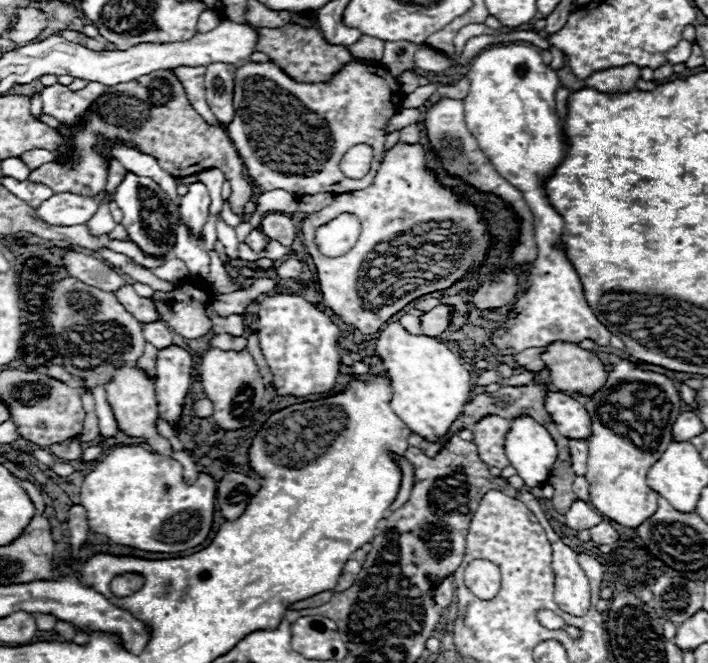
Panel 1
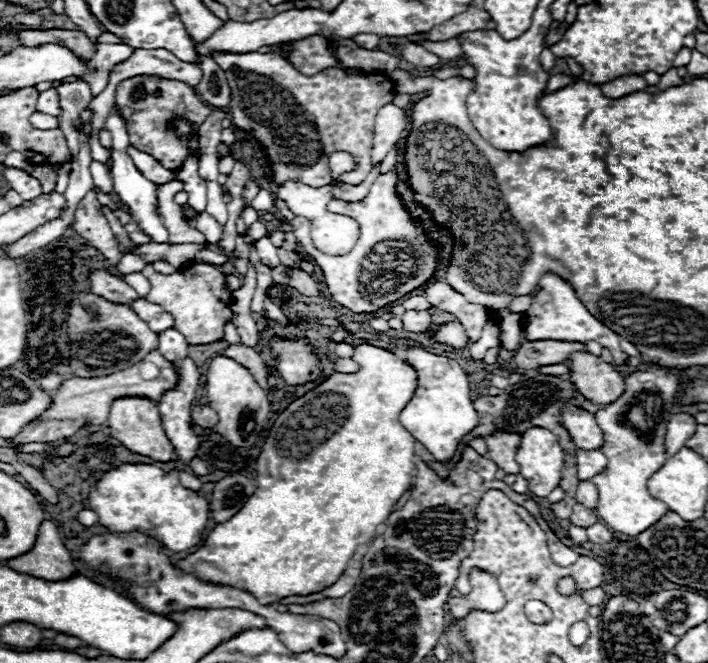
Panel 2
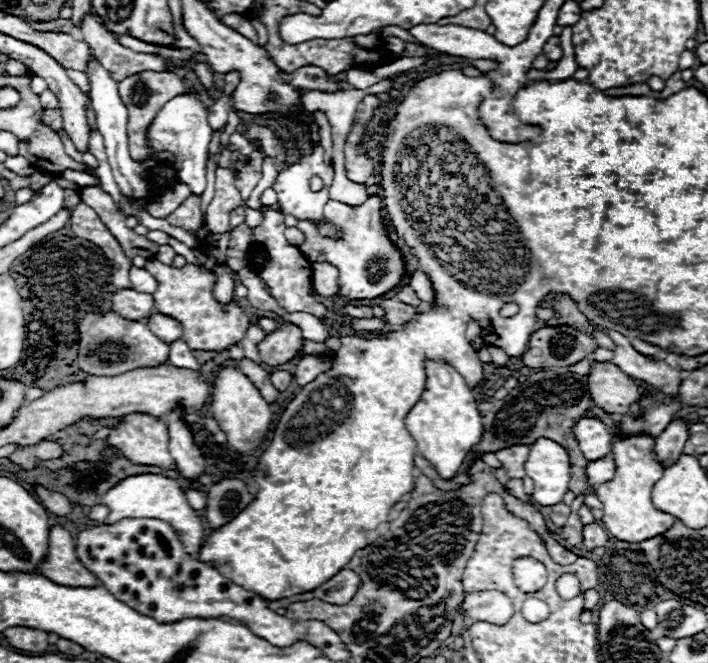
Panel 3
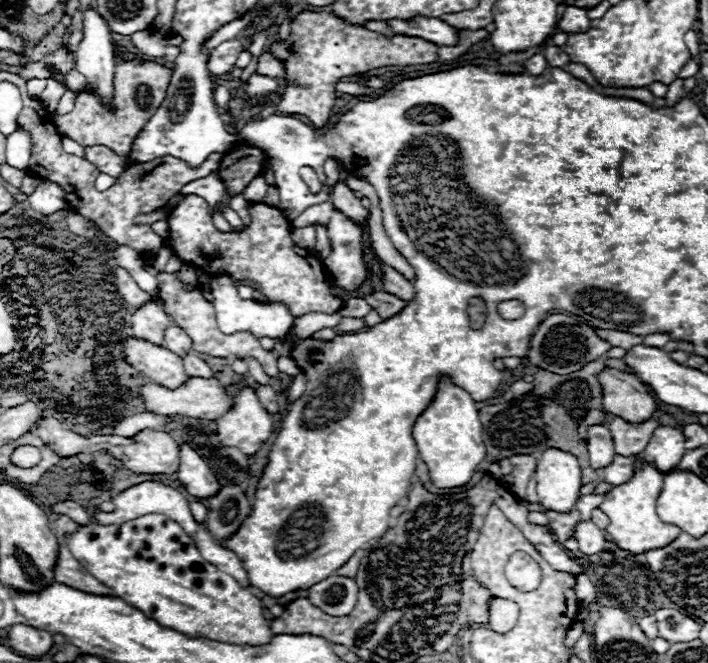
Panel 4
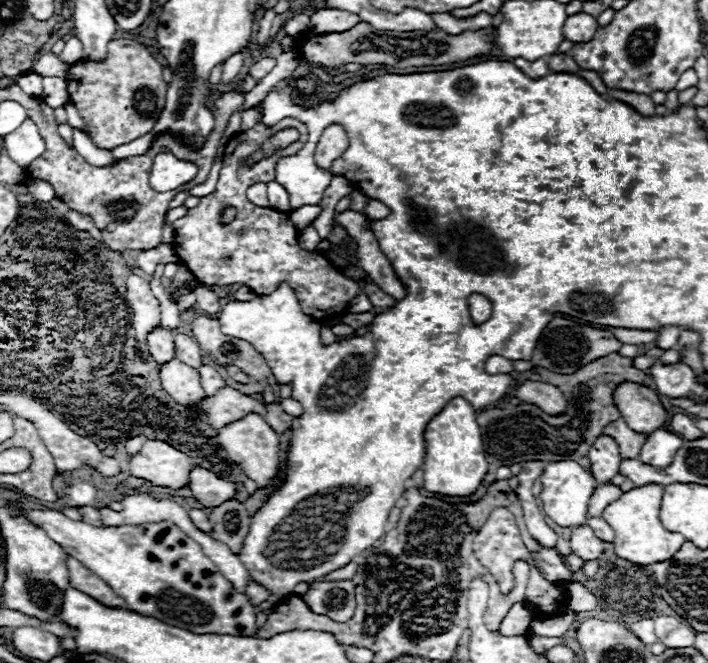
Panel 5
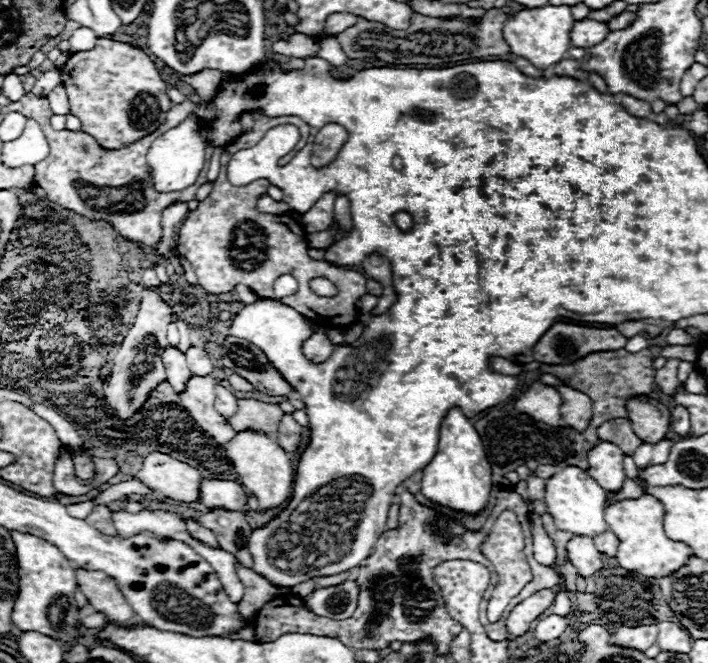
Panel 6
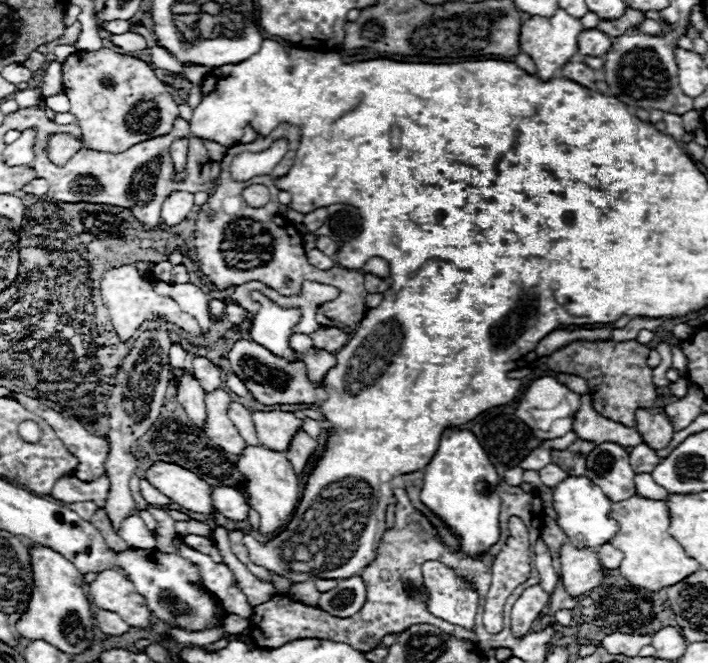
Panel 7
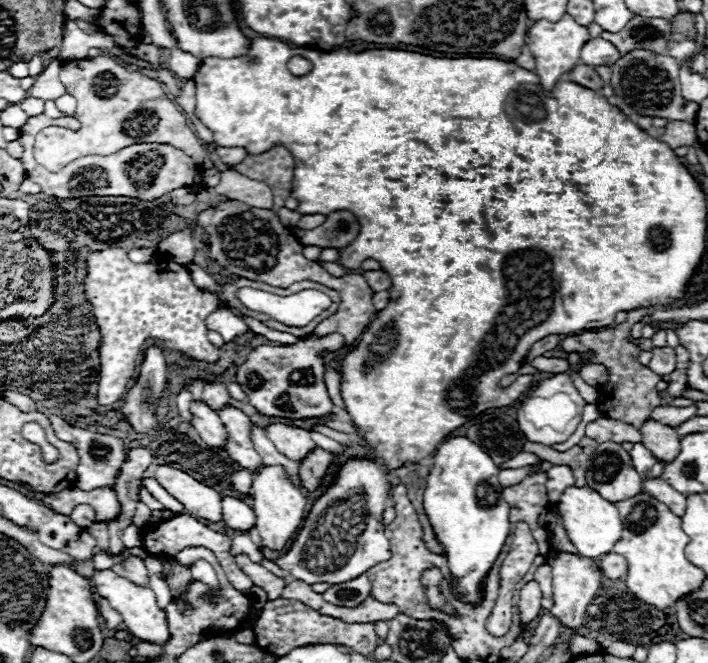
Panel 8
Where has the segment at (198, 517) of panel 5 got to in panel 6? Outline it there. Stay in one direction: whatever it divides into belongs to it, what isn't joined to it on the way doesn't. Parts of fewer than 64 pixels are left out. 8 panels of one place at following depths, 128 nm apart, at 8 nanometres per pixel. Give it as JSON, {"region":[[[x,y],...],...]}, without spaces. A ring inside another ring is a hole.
{"region":[[[188,522],[188,524],[186,524],[186,530],[188,530],[188,534],[190,534],[194,540],[198,540],[198,542],[210,546],[210,548],[218,548],[218,542],[216,542],[214,534],[212,534],[210,530],[198,526],[196,522]]]}

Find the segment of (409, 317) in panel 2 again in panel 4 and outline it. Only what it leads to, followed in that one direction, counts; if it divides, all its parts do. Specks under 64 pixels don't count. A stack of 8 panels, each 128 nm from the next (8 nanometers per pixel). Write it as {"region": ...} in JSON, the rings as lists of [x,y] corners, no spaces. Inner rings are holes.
{"region":[[[374,292],[374,294],[368,294],[366,296],[366,302],[372,306],[372,310],[376,310],[382,318],[390,318],[394,314],[398,314],[406,302],[388,294],[388,292]]]}

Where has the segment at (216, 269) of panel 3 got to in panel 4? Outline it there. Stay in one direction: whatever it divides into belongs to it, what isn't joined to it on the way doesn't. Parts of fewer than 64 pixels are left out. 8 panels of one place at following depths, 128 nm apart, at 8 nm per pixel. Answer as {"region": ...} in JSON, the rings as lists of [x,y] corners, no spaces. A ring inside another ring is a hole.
{"region":[[[196,270],[198,280],[206,280],[212,286],[214,292],[214,308],[216,308],[216,320],[218,328],[224,334],[236,334],[236,332],[250,332],[256,338],[268,336],[272,340],[284,340],[290,330],[294,328],[296,316],[290,314],[288,306],[282,302],[258,302],[258,300],[242,300],[236,292],[236,282],[224,274],[212,278],[200,270]]]}

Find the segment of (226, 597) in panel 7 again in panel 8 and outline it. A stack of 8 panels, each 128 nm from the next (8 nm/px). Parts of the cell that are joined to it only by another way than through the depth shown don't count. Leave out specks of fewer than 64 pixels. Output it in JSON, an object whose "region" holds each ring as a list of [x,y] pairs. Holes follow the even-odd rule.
{"region":[[[196,560],[190,570],[192,570],[192,578],[194,578],[194,580],[206,584],[206,586],[212,590],[212,598],[214,598],[216,592],[220,590],[220,582],[218,582],[218,578],[216,578],[214,568],[212,568],[206,560]]]}

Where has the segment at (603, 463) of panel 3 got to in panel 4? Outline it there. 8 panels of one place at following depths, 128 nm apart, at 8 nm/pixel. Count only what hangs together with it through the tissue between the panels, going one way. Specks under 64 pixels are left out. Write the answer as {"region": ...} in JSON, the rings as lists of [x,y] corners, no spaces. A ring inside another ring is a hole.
{"region":[[[616,456],[614,462],[602,470],[602,480],[610,482],[614,486],[618,484],[626,484],[636,472],[636,462],[632,458],[624,458],[624,456]]]}

